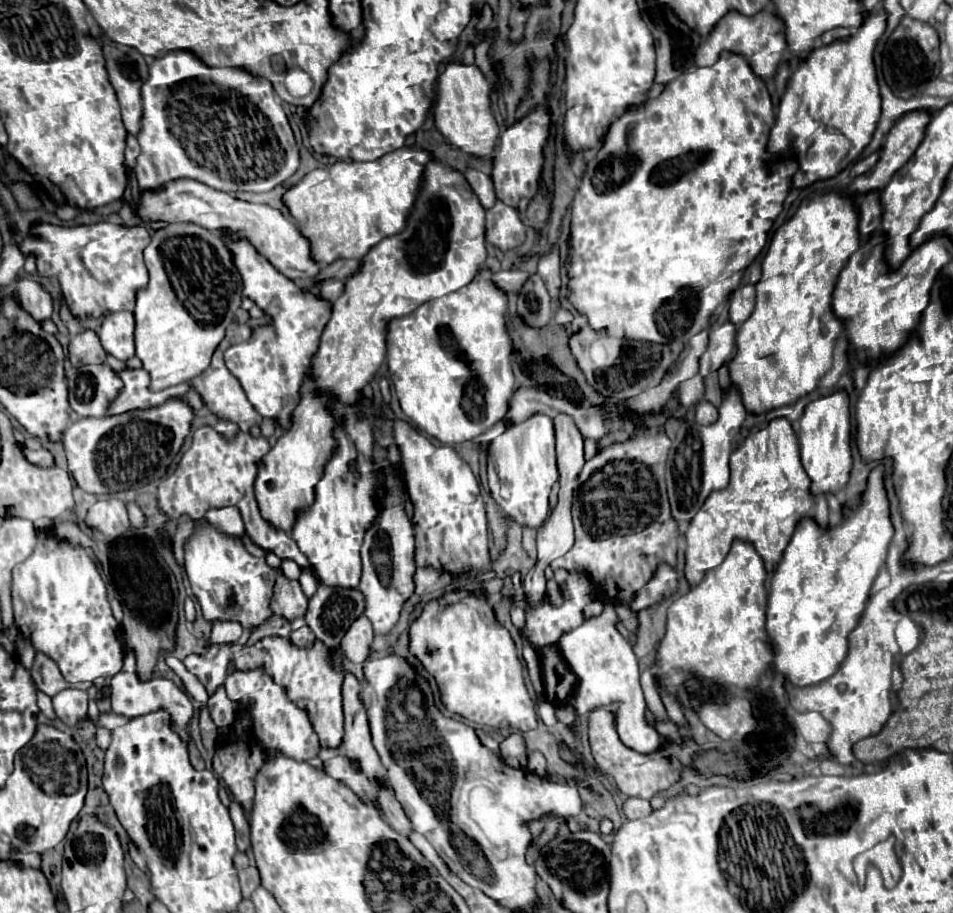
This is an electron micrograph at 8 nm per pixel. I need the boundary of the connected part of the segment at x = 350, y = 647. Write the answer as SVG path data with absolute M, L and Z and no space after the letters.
M365 615L357 617L351 627L347 629L347 633L343 635L341 641L341 649L347 655L349 661L353 663L363 663L369 655L369 645L373 639L373 629L369 619L365 619Z

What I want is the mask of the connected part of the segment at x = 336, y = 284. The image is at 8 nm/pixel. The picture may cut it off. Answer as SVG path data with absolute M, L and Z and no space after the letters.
M327 279L327 281L323 281L319 295L323 299L327 299L327 301L335 301L337 297L343 295L343 291L345 291L345 283L343 281L339 281L339 279Z

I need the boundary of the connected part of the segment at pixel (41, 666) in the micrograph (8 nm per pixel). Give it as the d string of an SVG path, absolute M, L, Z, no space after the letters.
M37 653L37 657L35 657L35 663L31 667L31 677L33 677L37 689L49 697L55 697L59 691L69 687L69 683L63 679L59 667L41 653Z

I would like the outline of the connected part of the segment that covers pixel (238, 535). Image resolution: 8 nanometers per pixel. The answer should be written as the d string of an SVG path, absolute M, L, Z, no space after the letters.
M221 507L221 509L209 509L205 513L205 519L221 533L235 537L235 539L243 539L245 537L245 527L243 527L243 519L237 507Z

